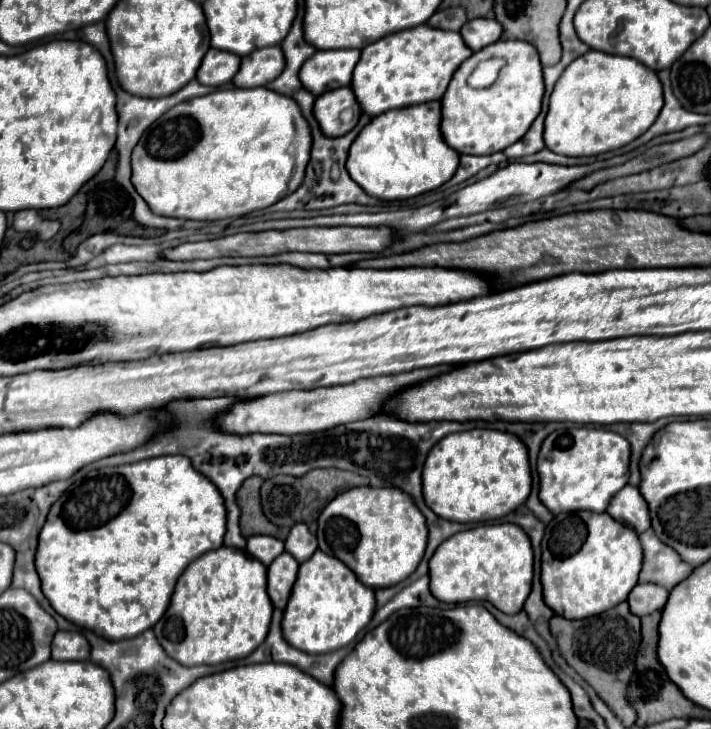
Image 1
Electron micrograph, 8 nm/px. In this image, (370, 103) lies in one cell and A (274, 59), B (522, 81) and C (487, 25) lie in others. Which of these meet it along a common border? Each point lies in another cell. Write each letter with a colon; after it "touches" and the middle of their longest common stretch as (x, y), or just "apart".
A: apart
B: touches (454, 72)
C: touches (465, 42)

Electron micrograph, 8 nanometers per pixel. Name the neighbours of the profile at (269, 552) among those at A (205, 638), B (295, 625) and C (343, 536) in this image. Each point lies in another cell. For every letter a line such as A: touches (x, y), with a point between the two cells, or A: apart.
A: touches (255, 558)
B: apart
C: apart

